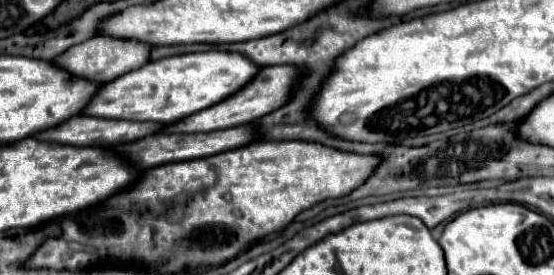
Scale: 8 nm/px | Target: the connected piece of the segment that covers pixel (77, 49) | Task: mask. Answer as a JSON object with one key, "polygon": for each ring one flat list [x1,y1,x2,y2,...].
{"polygon":[[95,36,77,46,71,46,65,54,55,58,53,62,75,76,105,84,107,80,113,80,115,76,123,76,123,72,131,72,147,64,151,50,153,48,147,48,147,44,139,44,139,40,111,40,111,36]]}

